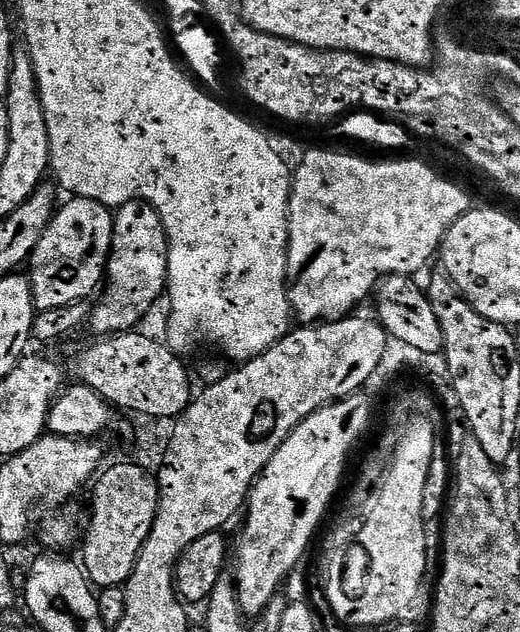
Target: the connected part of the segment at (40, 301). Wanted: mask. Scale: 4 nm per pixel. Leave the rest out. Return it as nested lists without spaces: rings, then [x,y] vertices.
[[[95,199],[67,200],[55,210],[28,263],[34,306],[39,312],[58,311],[89,300],[89,295],[103,286],[106,264],[110,262],[115,212]]]

